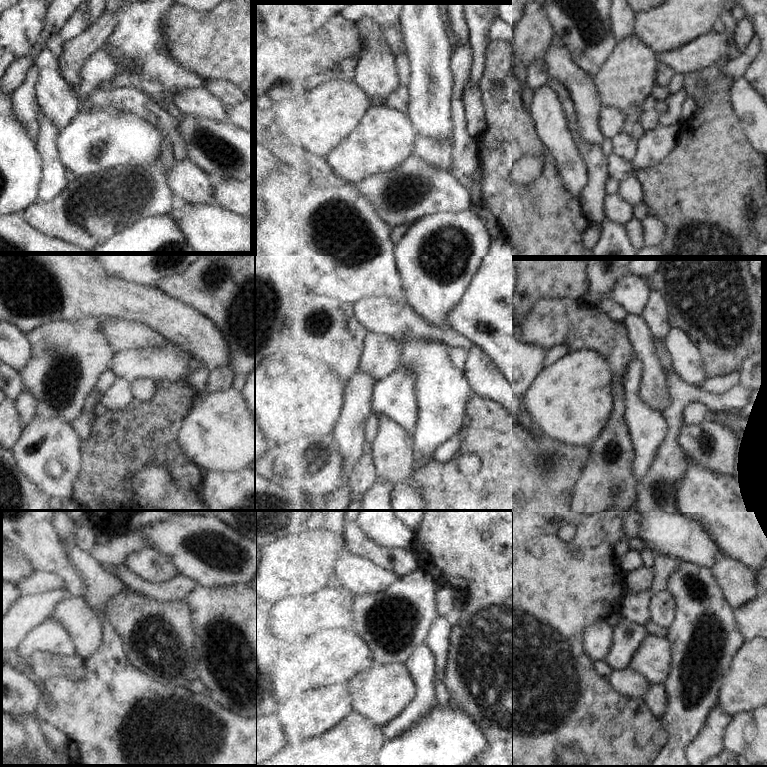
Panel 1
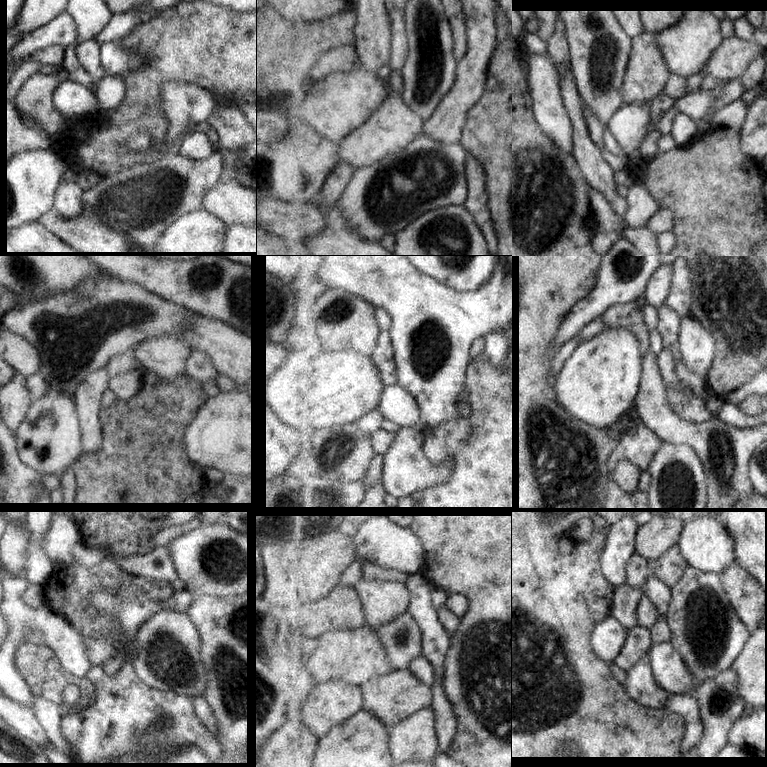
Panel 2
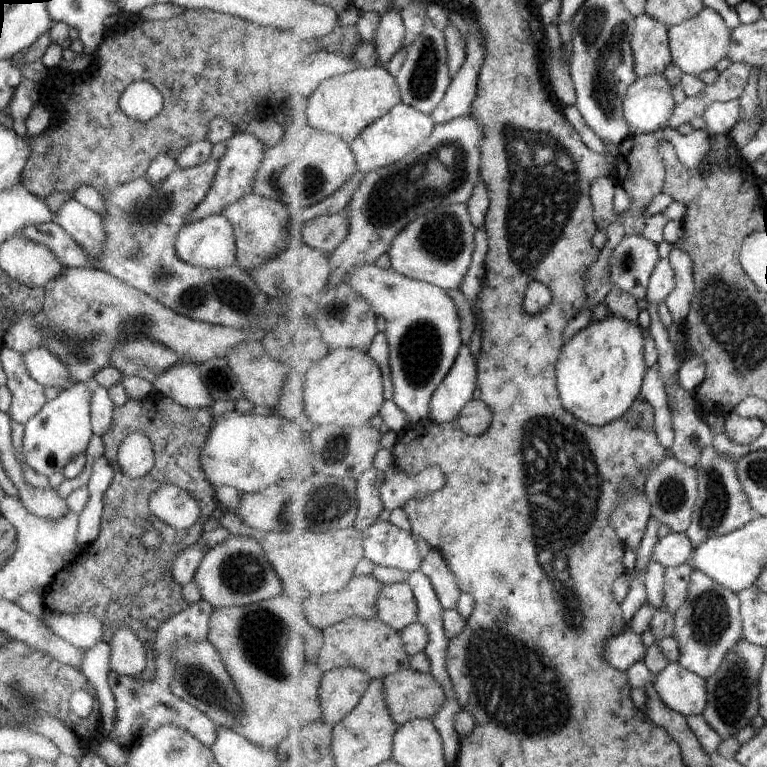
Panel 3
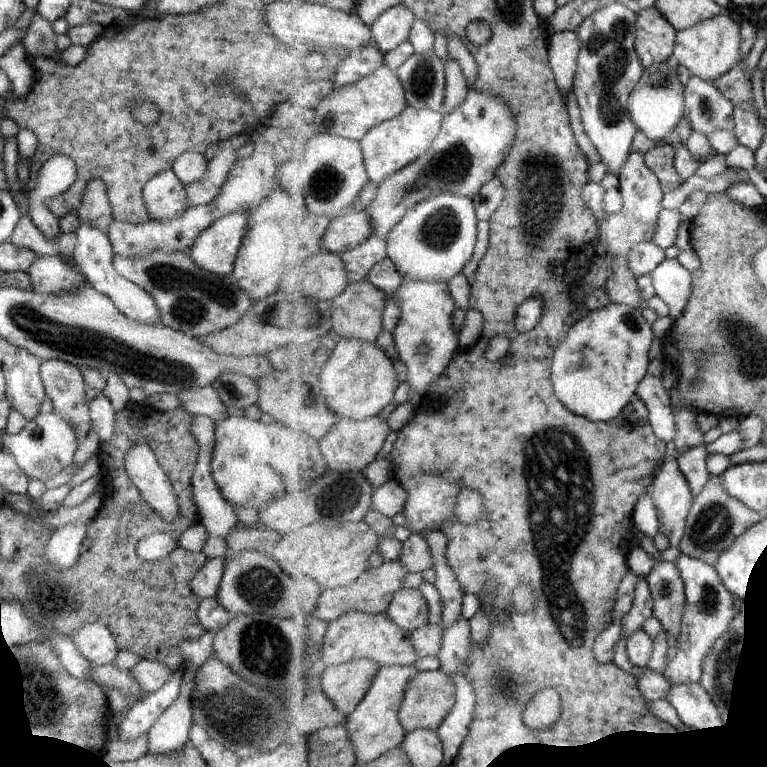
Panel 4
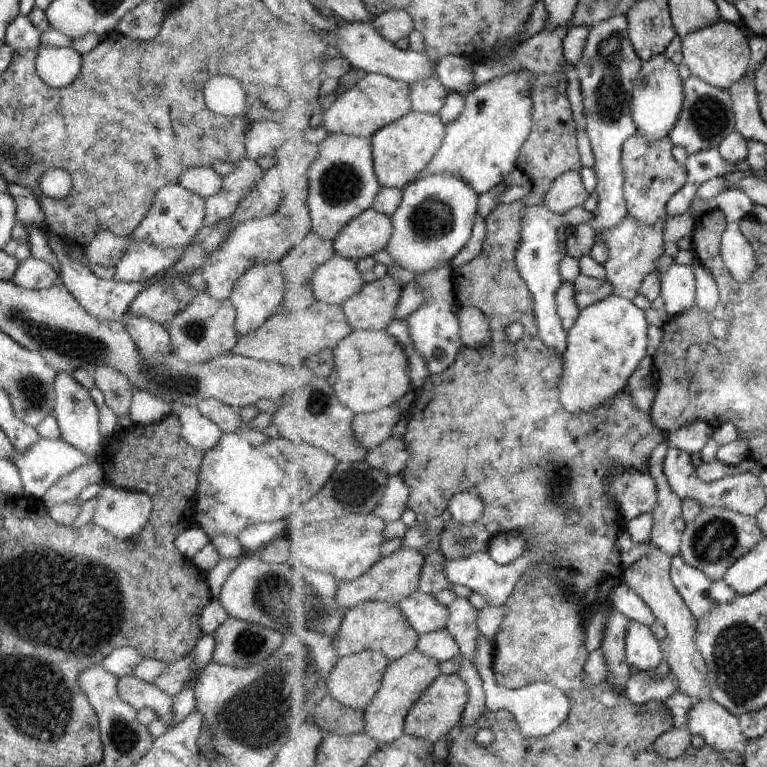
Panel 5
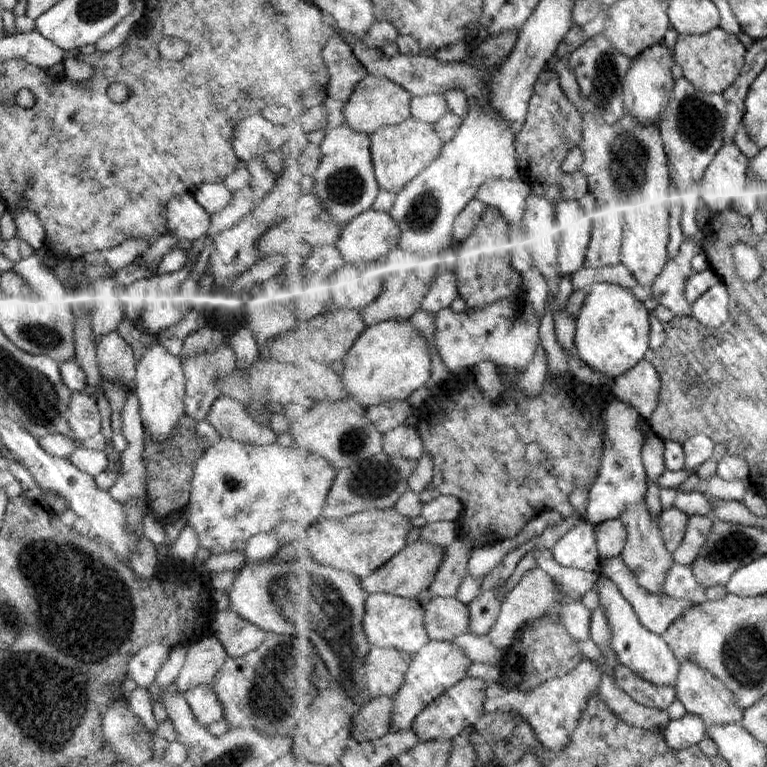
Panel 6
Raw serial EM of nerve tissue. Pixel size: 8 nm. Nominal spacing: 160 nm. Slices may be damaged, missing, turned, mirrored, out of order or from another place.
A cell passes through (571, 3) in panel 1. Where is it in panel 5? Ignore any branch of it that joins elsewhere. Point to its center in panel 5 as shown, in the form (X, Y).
(610, 67)

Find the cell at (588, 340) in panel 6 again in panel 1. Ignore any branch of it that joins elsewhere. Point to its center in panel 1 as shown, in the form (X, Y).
(573, 402)

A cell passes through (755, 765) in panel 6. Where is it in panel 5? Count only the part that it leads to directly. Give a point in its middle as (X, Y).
(720, 729)

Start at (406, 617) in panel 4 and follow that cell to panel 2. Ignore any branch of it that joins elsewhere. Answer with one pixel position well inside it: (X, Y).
(385, 602)

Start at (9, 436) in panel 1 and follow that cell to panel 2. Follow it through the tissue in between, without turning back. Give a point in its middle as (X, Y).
(13, 399)

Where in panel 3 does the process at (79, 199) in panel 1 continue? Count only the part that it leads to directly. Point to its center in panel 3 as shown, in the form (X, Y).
(141, 222)

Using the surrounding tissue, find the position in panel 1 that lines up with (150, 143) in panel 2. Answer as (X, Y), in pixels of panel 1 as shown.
(137, 142)

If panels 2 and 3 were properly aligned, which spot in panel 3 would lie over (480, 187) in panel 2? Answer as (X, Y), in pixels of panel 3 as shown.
(480, 188)

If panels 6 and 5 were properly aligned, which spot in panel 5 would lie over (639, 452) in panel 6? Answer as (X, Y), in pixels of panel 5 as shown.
(634, 453)

